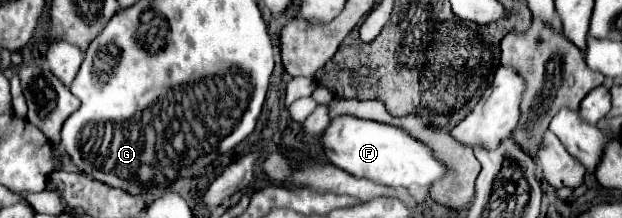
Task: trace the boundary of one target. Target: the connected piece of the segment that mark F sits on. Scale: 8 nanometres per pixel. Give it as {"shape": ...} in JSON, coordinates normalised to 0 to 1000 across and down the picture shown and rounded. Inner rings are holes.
{"shape":[[[563,528],[540,537],[521,601],[518,665],[527,739],[534,739],[540,766],[566,794],[569,812],[585,812],[637,867],[650,858],[659,876],[688,876],[698,830],[720,794],[717,748],[707,739],[685,656],[624,564],[585,555]]]}

